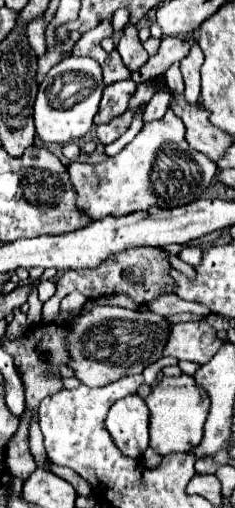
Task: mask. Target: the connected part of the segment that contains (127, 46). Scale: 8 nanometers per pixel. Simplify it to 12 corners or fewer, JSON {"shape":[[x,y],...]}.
{"shape":[[134,24],[122,30],[116,50],[130,72],[148,60]]}

